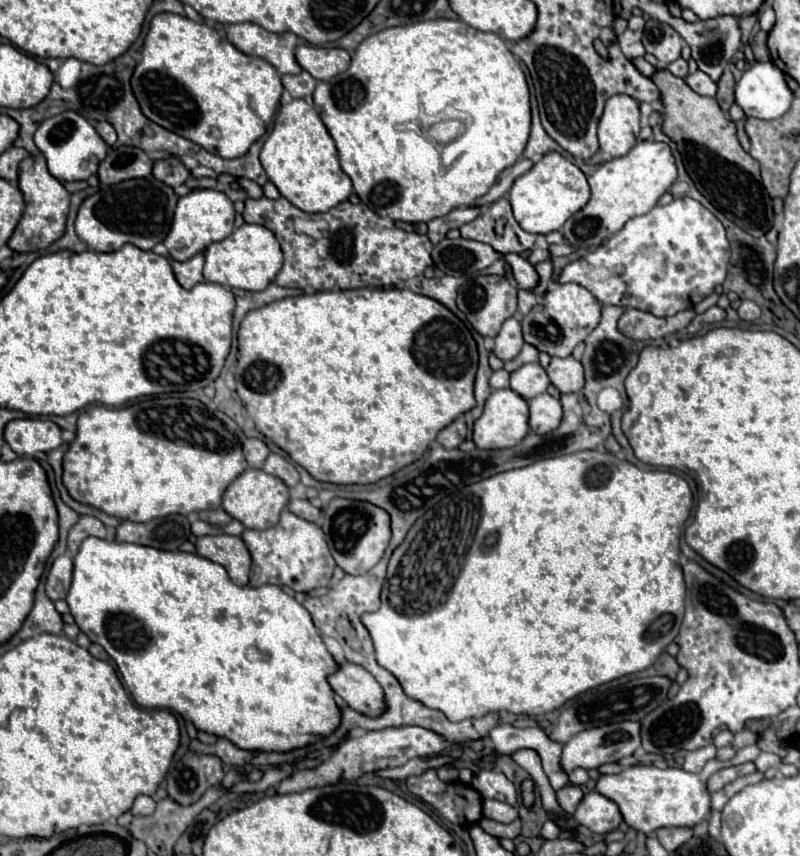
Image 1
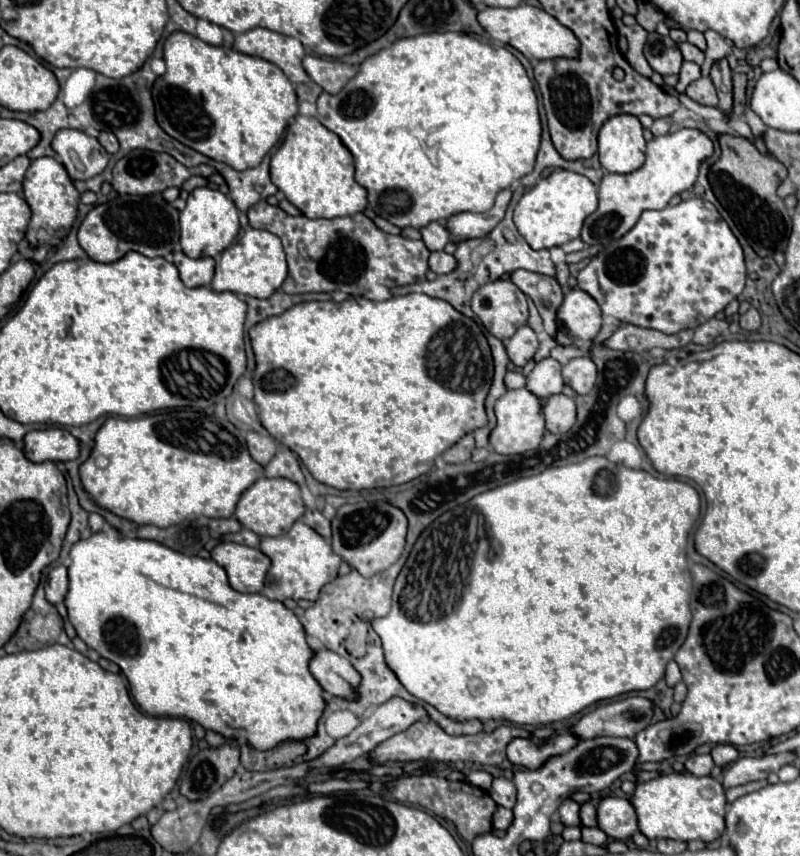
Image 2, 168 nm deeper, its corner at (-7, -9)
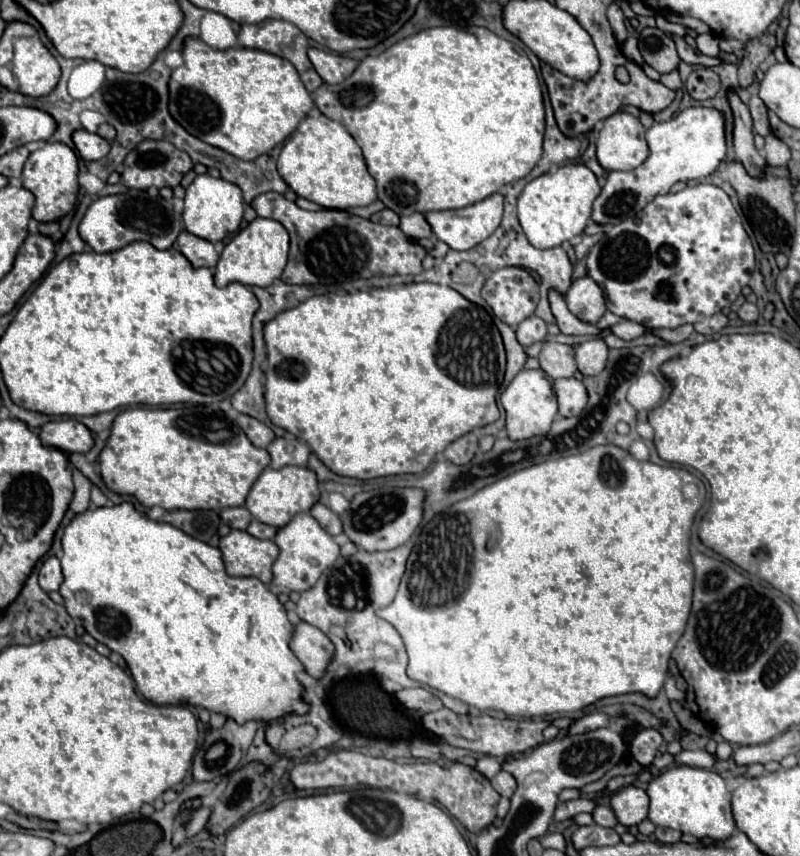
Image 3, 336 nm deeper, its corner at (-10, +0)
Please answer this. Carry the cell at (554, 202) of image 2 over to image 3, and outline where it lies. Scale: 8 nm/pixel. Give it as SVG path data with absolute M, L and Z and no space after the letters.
M585 165L559 167L555 173L545 173L529 181L517 201L519 223L529 243L537 249L551 249L583 233L591 217L591 205L599 193L601 187L597 183L597 177Z

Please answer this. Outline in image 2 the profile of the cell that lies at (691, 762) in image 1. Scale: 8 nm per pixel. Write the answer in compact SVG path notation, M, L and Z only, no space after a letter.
M694 754L686 760L686 770L694 776L708 776L714 768L714 760L710 754Z

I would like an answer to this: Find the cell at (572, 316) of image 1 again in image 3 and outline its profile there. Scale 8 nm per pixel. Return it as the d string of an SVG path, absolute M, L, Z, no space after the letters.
M589 277L575 279L565 295L569 311L585 323L597 323L605 313L605 295L603 289Z

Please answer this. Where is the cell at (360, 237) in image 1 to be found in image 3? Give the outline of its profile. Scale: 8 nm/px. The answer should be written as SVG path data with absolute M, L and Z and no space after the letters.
M263 193L251 201L251 207L257 211L259 217L269 217L279 221L291 235L291 247L289 247L289 261L281 275L283 283L289 285L331 285L341 283L347 279L369 279L377 273L383 275L417 275L423 271L421 261L427 255L427 251L415 243L409 241L399 227L387 227L379 223L371 223L367 219L343 213L343 211L305 211L297 207L297 203L285 199L281 193Z

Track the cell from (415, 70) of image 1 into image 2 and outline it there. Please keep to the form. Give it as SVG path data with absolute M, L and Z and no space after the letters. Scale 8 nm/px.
M432 32L432 34L420 34L420 36L412 36L412 38L400 38L396 40L390 48L384 48L380 52L376 52L374 56L366 58L360 64L358 74L334 96L330 96L328 92L322 92L318 98L318 120L332 130L334 134L338 134L338 138L342 140L342 144L350 150L350 154L354 156L354 166L356 166L356 182L360 186L364 186L368 190L368 204L370 208L384 220L406 228L424 228L430 222L436 220L448 220L454 214L460 212L488 212L494 204L494 198L500 190L510 188L510 184L518 178L518 164L524 164L524 176L532 172L534 168L534 160L536 160L536 152L540 146L540 114L538 114L538 102L536 102L536 94L534 94L534 86L532 80L528 78L524 66L518 62L518 58L504 46L488 42L482 38L474 38L462 32Z

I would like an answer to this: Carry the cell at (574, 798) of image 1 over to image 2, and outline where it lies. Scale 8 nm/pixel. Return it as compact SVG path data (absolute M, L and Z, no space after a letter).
M590 802L580 806L580 820L582 826L596 826L596 808Z

